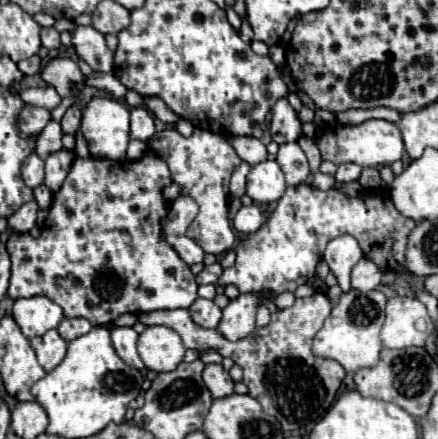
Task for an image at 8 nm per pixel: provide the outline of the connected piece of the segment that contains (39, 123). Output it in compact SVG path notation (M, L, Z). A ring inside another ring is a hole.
M23 106L23 110L19 112L19 118L17 118L19 134L23 134L23 138L39 136L39 132L45 128L45 124L49 120L51 120L51 112L47 108Z

